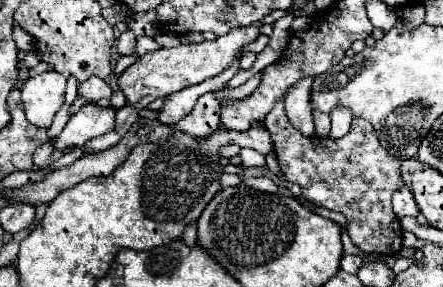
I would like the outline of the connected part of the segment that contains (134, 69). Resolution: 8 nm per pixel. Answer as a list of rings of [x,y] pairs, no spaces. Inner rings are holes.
[[[246,26],[246,28],[234,28],[224,36],[218,36],[212,42],[202,42],[202,44],[180,44],[176,48],[160,48],[158,52],[148,52],[144,56],[140,56],[132,66],[128,66],[122,76],[118,78],[118,86],[120,90],[126,94],[128,104],[124,108],[120,108],[116,112],[116,126],[110,134],[104,134],[100,138],[94,138],[92,142],[84,144],[84,148],[92,148],[94,152],[98,150],[106,150],[112,148],[120,142],[120,138],[130,130],[130,126],[134,124],[134,112],[138,112],[140,108],[146,108],[150,102],[154,102],[156,98],[164,98],[170,96],[186,86],[194,86],[204,82],[206,78],[212,78],[216,74],[220,74],[222,70],[226,70],[230,66],[230,62],[234,60],[236,52],[250,44],[252,40],[258,38],[258,28],[256,26]]]

